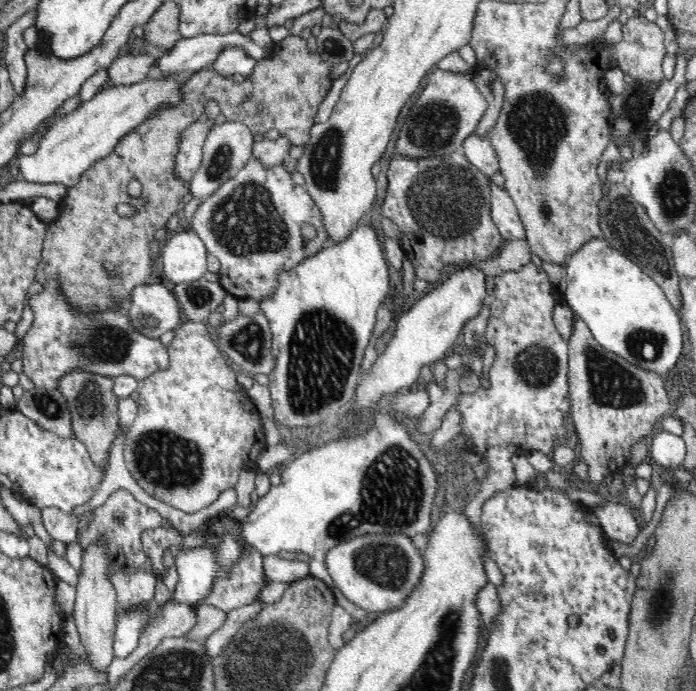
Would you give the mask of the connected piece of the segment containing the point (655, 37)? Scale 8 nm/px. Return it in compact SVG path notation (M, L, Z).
M644 14L630 20L622 28L622 44L614 50L614 58L620 62L634 80L664 80L662 62L666 58L664 34L656 24L650 24Z

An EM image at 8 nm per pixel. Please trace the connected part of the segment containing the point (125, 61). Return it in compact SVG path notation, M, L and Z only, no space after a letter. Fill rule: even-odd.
M120 56L108 68L108 86L132 86L150 80L154 66L152 56Z

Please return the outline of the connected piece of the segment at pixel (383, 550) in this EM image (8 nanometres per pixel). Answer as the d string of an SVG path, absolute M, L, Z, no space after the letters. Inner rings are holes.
M372 534L340 542L340 546L328 552L326 566L332 582L346 594L346 598L374 614L400 610L424 578L424 556L410 536Z

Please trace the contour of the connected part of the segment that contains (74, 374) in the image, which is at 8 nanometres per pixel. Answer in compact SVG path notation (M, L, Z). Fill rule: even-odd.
M72 370L64 378L60 378L60 386L58 386L72 412L74 436L86 446L86 450L90 450L90 456L96 466L104 466L104 458L110 456L118 432L120 398L114 394L114 386L116 382L112 376L102 376L86 370Z

